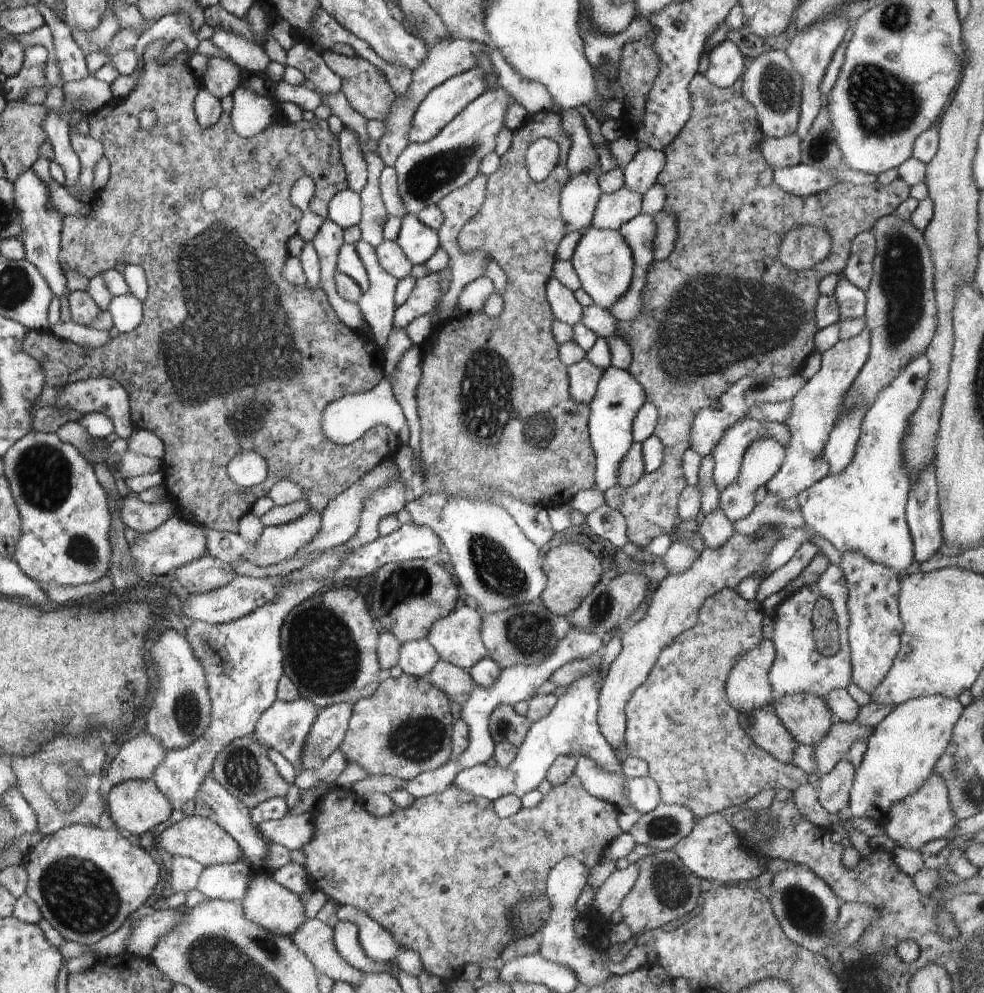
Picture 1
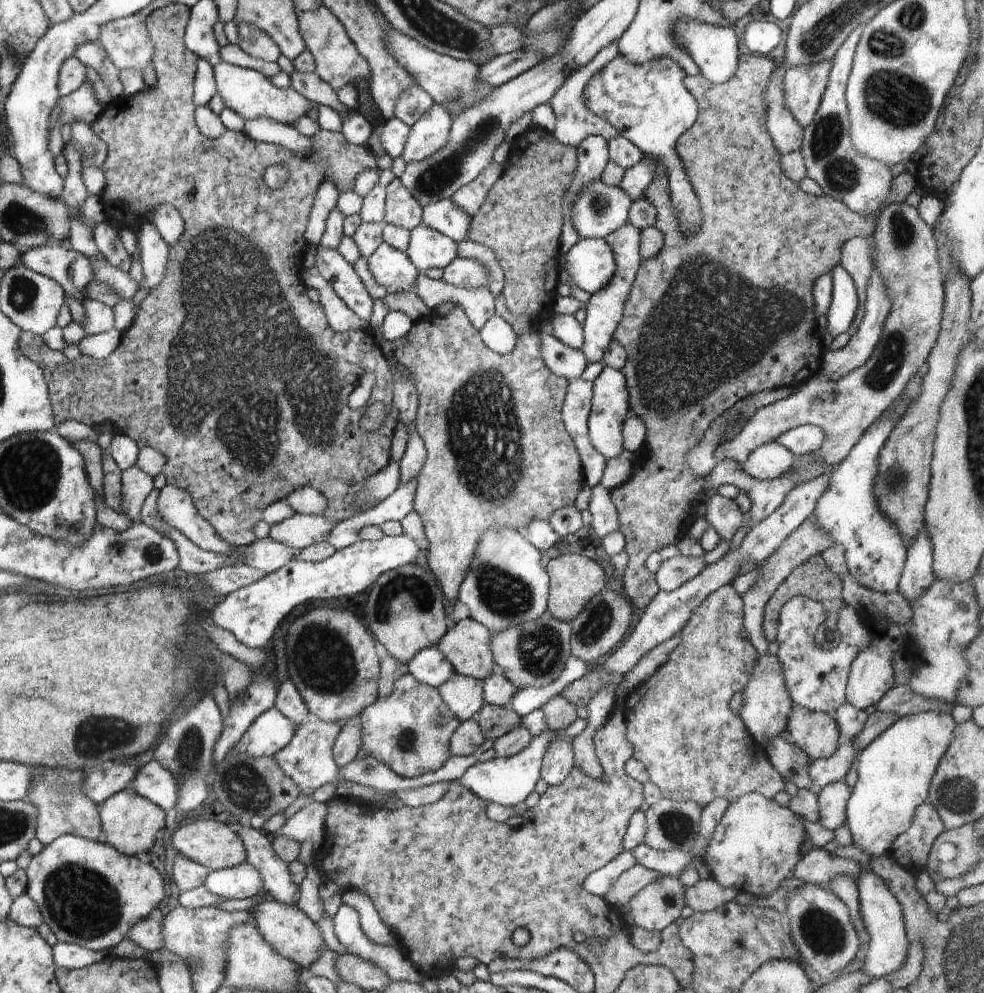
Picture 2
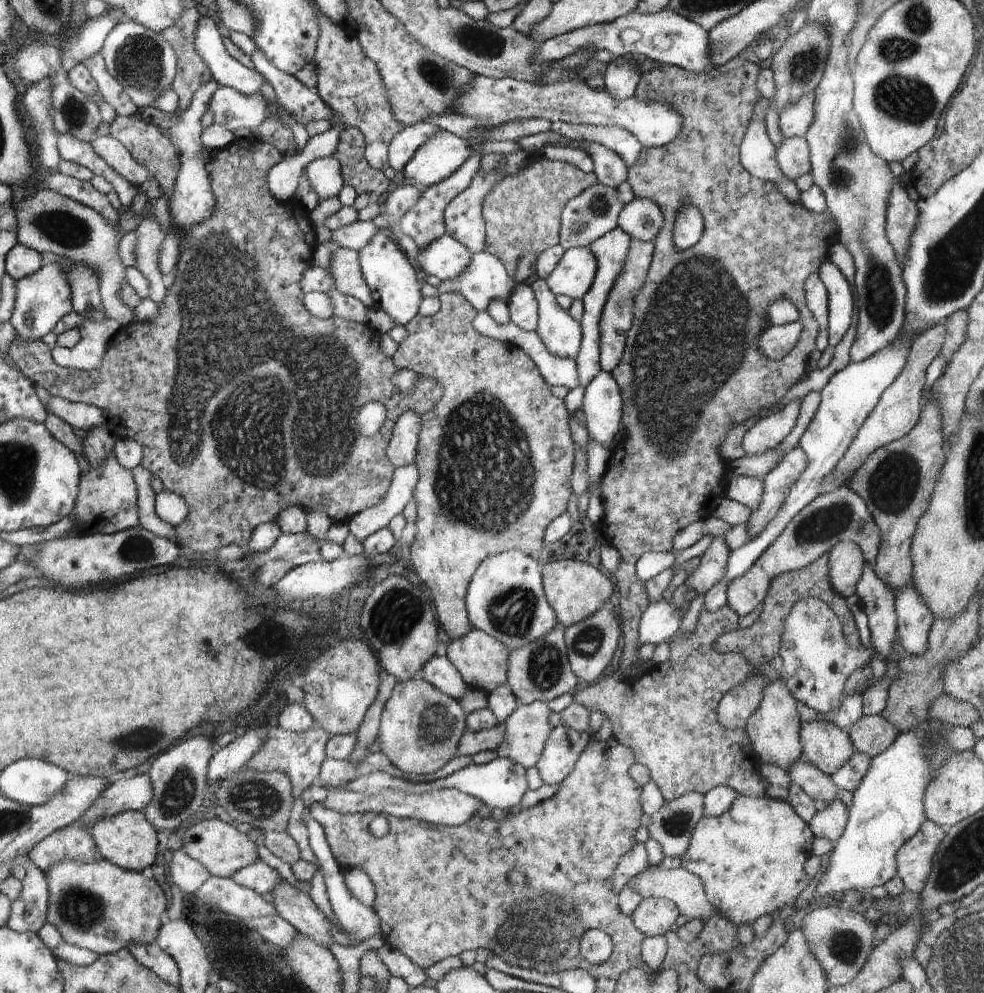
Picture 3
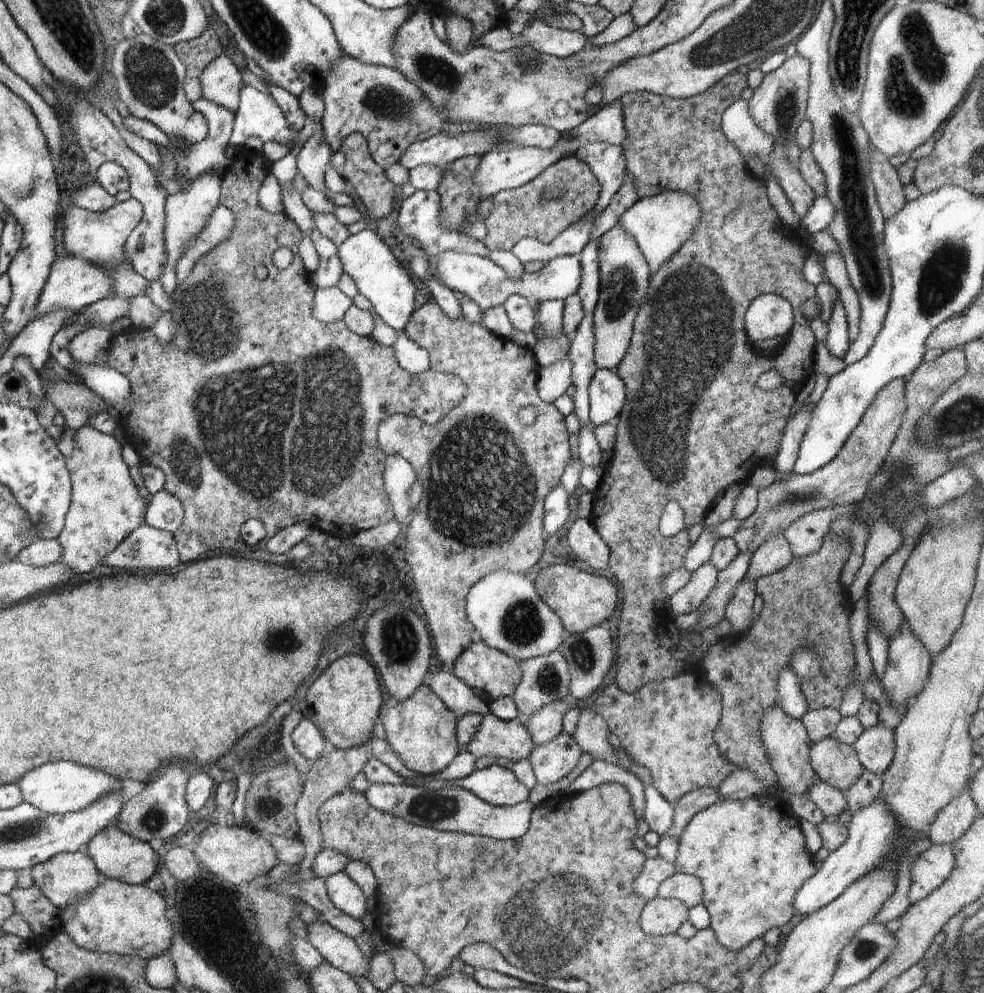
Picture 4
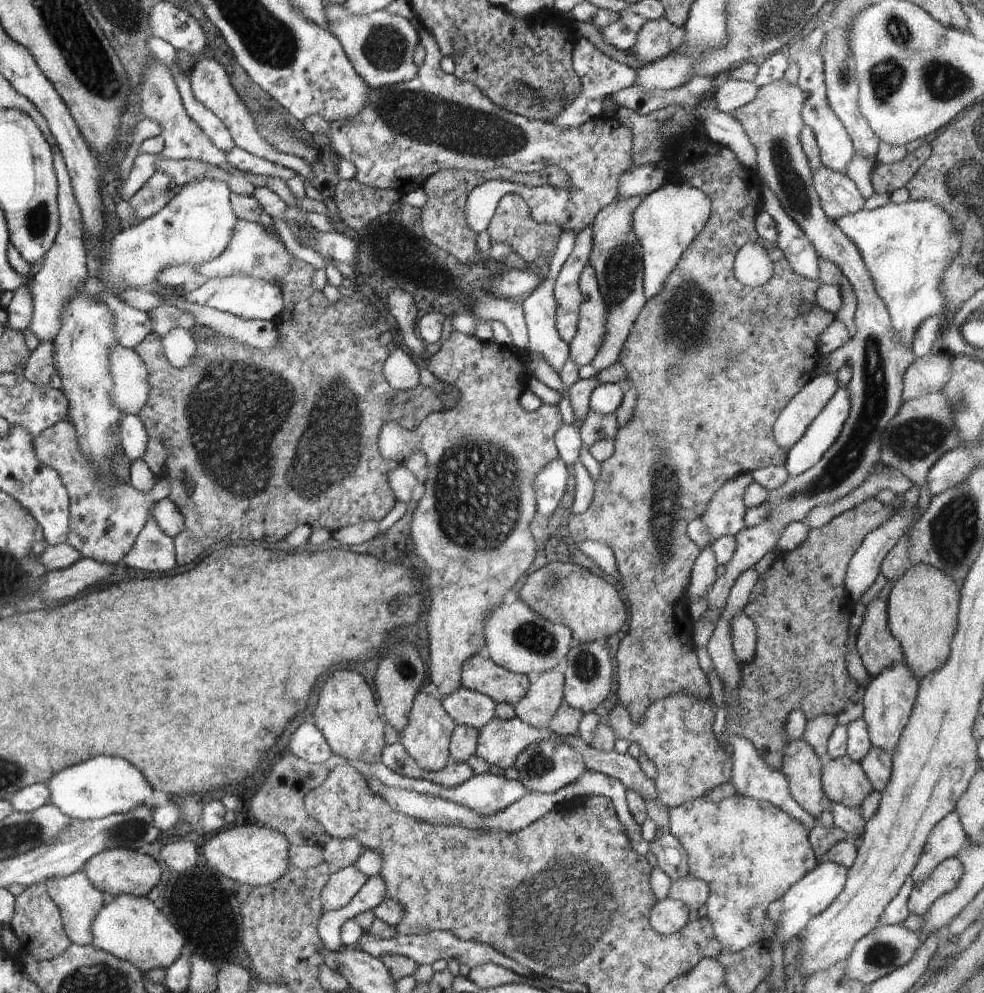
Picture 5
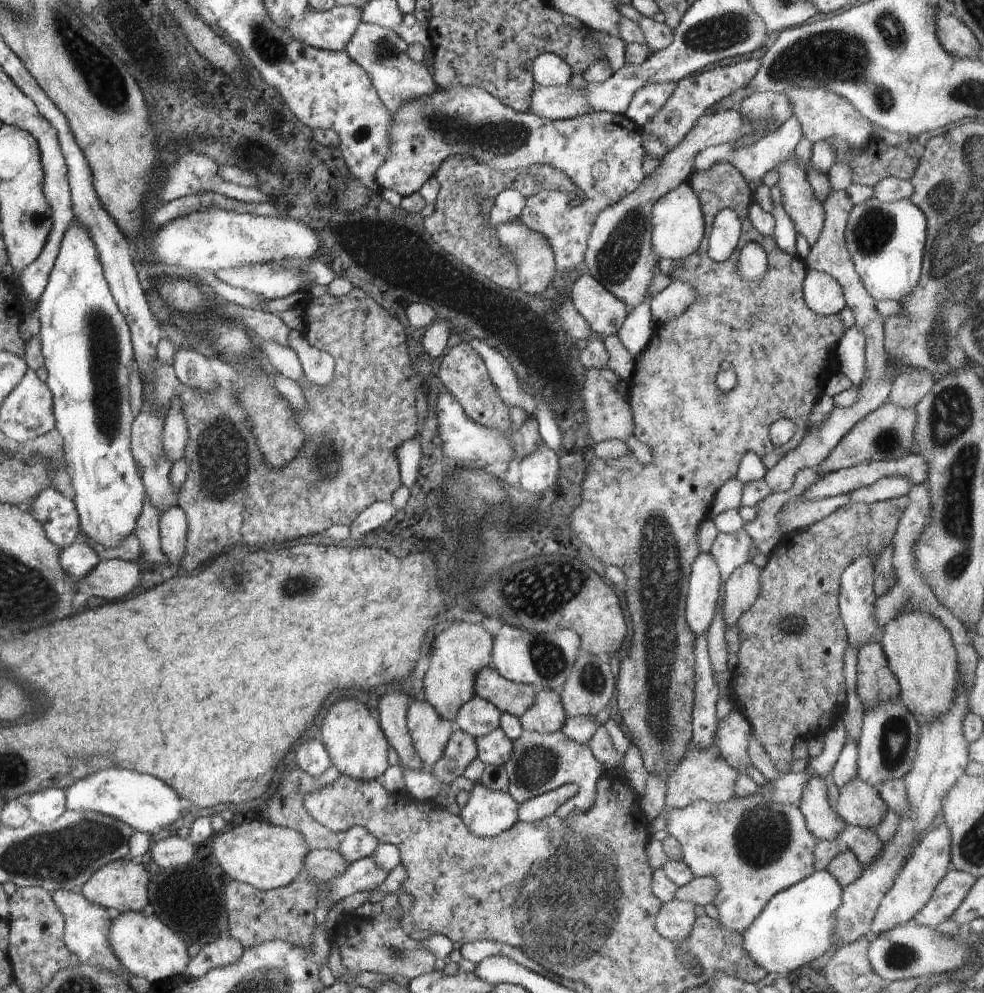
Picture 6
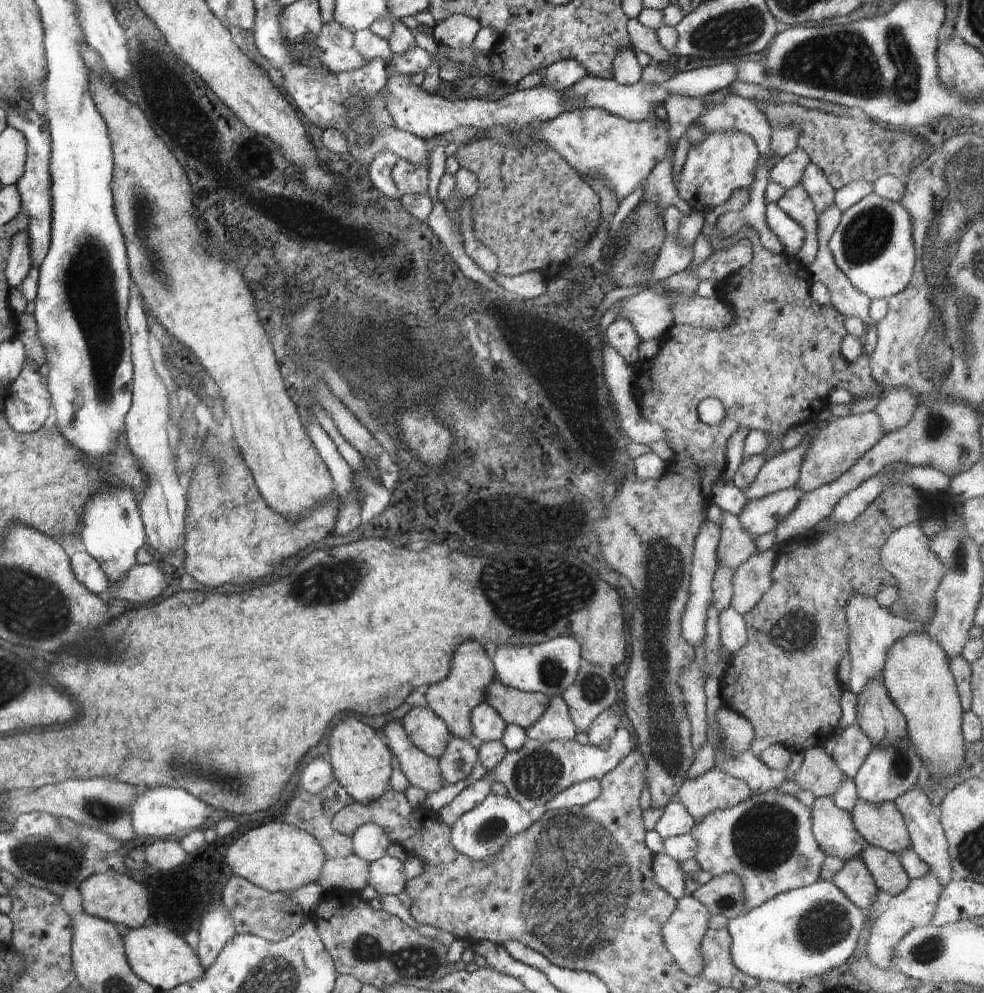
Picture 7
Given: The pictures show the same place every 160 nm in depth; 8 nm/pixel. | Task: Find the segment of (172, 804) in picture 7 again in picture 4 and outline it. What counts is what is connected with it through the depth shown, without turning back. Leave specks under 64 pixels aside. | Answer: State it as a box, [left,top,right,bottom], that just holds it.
[16,762,122,814]

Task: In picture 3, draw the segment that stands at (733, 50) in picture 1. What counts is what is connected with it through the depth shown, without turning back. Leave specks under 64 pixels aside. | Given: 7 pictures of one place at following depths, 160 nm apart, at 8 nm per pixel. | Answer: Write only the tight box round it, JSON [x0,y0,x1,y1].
[538,6,714,73]

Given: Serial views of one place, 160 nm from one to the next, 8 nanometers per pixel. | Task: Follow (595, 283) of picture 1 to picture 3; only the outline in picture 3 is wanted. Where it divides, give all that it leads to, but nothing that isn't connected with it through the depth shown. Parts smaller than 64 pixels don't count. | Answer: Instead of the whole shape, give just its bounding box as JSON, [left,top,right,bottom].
[547,247,596,299]

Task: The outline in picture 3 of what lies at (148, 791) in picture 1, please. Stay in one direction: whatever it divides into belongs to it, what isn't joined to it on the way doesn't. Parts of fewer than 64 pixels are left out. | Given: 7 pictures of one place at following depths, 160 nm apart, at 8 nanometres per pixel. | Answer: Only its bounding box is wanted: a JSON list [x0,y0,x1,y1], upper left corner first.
[90,811,162,873]

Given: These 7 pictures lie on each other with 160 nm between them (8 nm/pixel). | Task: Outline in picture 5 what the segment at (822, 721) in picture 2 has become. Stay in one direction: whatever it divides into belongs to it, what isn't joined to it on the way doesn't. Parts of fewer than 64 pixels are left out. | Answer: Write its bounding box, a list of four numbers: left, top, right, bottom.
[821,755,874,810]

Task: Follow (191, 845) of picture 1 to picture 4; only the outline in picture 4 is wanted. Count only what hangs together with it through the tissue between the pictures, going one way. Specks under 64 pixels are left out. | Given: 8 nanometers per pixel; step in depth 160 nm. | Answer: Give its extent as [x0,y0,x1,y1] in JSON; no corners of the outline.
[191,824,280,887]

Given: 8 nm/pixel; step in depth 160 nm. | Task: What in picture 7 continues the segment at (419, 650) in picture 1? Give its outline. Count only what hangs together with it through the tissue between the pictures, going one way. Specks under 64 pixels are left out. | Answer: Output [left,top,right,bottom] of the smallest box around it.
[471,701,507,743]

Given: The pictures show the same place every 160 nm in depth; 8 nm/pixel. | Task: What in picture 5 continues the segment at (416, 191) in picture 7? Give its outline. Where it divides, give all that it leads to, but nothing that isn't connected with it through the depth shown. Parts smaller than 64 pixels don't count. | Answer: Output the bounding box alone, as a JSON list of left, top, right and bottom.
[326,27,635,234]

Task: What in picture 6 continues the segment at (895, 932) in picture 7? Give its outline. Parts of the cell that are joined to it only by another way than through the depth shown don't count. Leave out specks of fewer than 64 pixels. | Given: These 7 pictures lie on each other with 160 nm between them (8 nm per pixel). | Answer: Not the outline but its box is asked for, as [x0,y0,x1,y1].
[870,823,952,937]

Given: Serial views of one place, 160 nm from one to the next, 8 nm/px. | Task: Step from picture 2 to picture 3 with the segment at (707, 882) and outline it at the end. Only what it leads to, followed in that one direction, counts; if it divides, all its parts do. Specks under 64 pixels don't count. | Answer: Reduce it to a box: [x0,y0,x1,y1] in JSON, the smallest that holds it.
[633,866,718,920]

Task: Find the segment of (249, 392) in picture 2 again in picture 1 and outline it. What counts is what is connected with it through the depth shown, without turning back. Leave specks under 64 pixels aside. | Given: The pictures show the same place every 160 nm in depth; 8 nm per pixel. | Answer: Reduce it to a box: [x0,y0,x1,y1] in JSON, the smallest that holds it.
[22,39,400,533]

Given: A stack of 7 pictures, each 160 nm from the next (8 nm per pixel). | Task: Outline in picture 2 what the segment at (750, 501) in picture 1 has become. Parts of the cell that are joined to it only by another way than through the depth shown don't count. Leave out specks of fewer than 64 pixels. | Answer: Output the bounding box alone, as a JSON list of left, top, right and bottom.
[704,442,796,542]

